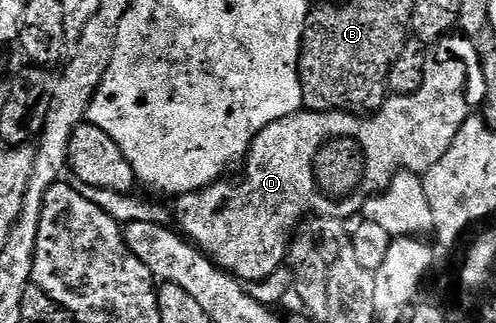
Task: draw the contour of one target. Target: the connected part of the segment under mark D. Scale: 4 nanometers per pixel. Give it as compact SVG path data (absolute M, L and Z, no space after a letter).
M284 117L260 130L244 156L244 180L238 186L217 182L175 199L177 229L219 269L246 284L271 279L288 256L286 238L299 222L304 200L298 187L300 162L294 158L300 132L284 126Z

